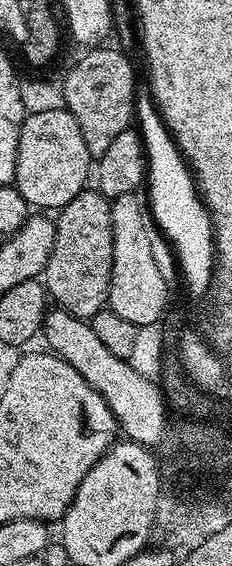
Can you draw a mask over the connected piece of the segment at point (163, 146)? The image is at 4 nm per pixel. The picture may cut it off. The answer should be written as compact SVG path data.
M140 81L134 87L135 118L142 145L147 159L146 192L150 198L150 208L154 220L171 245L175 264L182 282L184 281L187 298L200 295L208 281L210 265L210 239L208 221L198 196L192 174L185 159L175 143L170 131L162 120L161 112L153 100L150 84Z

